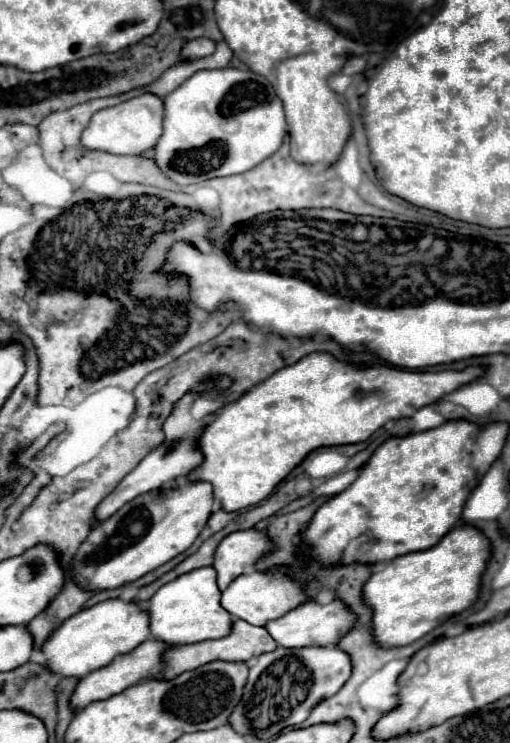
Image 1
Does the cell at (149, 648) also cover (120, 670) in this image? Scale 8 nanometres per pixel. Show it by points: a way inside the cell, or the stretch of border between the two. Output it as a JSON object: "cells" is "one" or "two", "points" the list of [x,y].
{"cells":"one","points":[[130,662]]}

